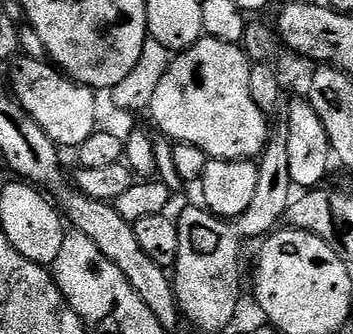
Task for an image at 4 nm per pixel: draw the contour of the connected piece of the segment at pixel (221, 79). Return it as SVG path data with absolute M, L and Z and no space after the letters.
M204 36L196 45L176 52L165 75L161 75L161 83L157 83L157 95L153 95L149 110L149 116L159 128L158 132L180 145L201 147L208 158L216 161L249 161L258 158L267 146L269 117L253 101L250 90L251 66L252 62L240 46L221 43L208 36Z

